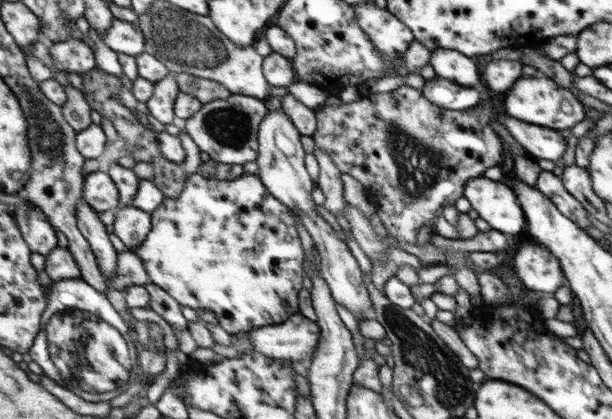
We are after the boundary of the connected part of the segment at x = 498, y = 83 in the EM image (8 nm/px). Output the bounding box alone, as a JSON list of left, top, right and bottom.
[483,58,524,92]

